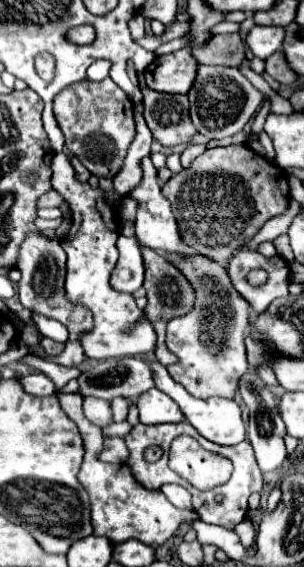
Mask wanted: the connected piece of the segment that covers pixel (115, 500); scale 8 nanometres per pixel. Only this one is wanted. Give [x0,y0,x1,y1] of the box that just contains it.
[57,393,191,547]

